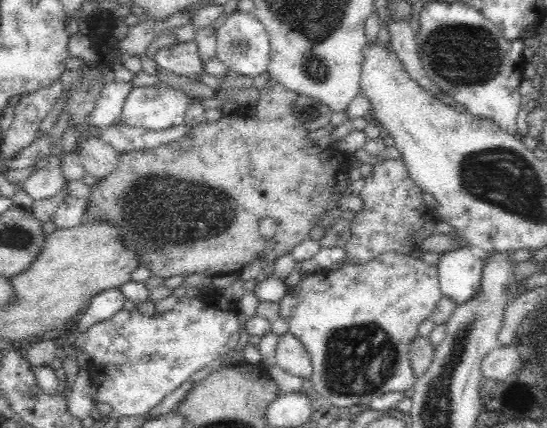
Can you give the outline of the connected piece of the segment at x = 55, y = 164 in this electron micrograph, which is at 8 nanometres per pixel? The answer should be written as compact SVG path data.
M62 153L50 158L48 166L32 172L26 180L19 182L24 192L28 193L32 200L44 200L52 198L64 188L67 182L60 171L60 158Z

